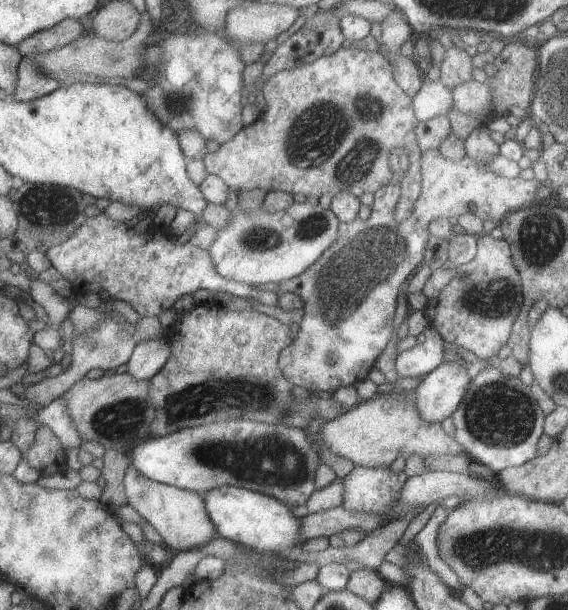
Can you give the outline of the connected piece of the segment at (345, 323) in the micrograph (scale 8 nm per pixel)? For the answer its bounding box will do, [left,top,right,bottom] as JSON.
[278,150,542,392]

